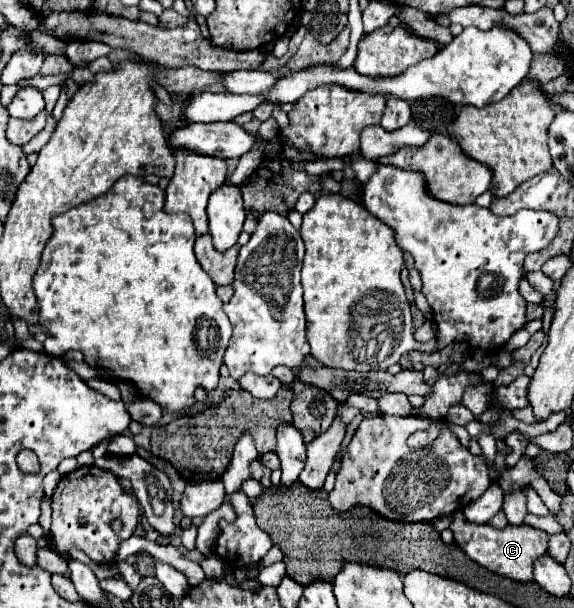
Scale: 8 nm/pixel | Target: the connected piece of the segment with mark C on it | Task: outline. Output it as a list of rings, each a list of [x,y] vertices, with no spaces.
[[[456,511],[456,515],[452,515],[452,533],[454,533],[454,541],[462,547],[462,551],[474,559],[476,563],[480,563],[482,567],[486,567],[488,571],[494,571],[498,575],[516,579],[516,581],[532,581],[532,565],[534,561],[546,553],[548,547],[548,533],[542,529],[534,529],[528,525],[508,525],[504,529],[496,529],[488,523],[478,525],[478,523],[470,523],[466,521],[462,511]]]

